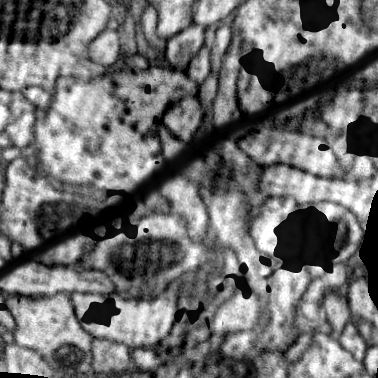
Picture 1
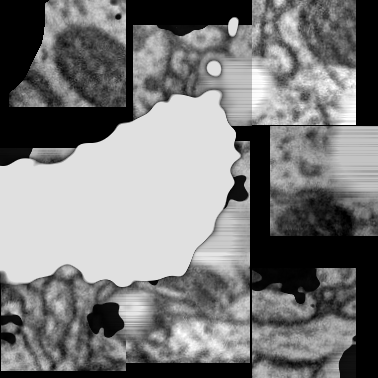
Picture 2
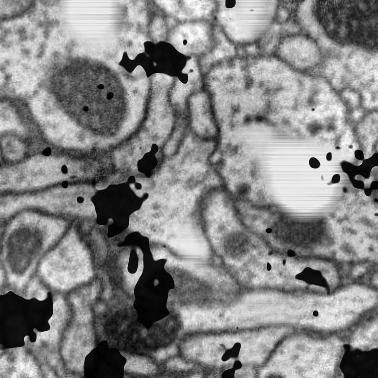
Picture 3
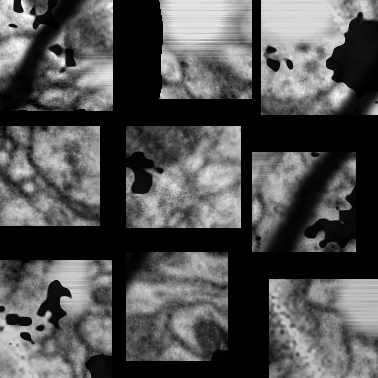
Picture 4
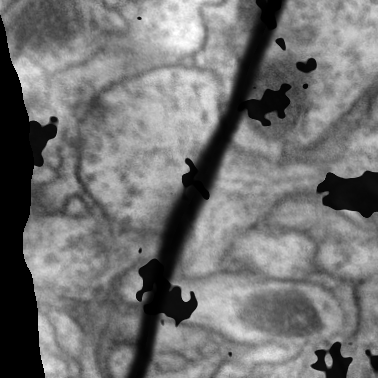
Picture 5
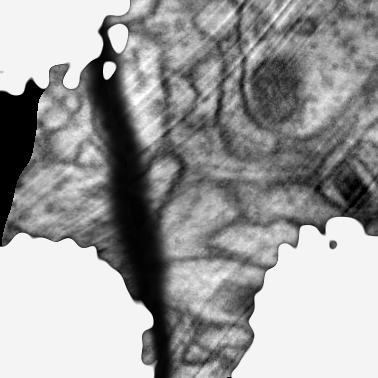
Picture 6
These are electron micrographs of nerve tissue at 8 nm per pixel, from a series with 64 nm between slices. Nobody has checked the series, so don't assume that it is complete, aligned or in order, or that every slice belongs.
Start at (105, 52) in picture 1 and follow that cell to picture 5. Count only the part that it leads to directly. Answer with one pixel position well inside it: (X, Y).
(83, 81)

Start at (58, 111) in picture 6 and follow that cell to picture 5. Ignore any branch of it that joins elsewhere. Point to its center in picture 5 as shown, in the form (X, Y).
(46, 175)

